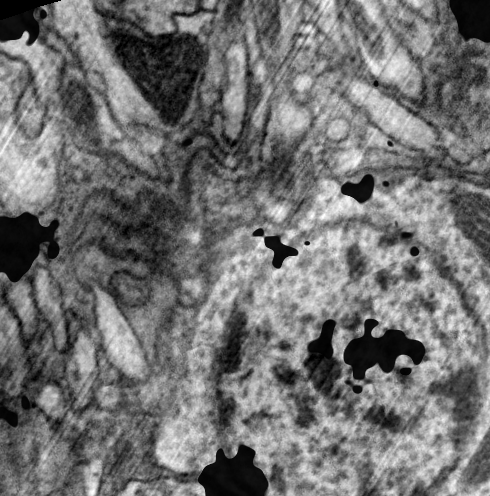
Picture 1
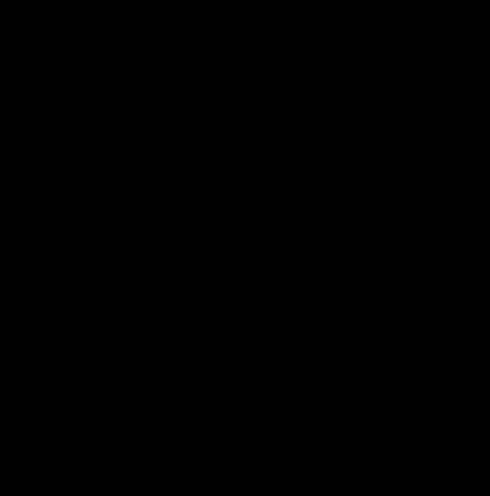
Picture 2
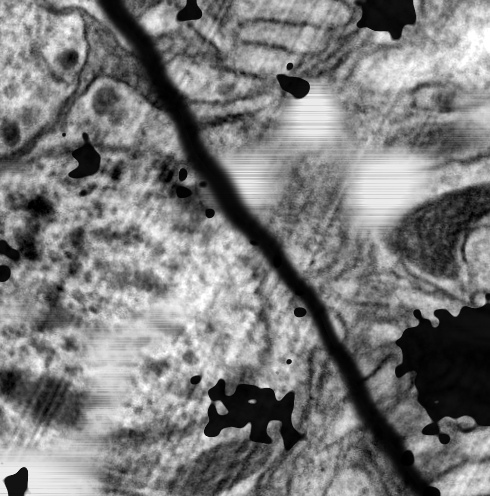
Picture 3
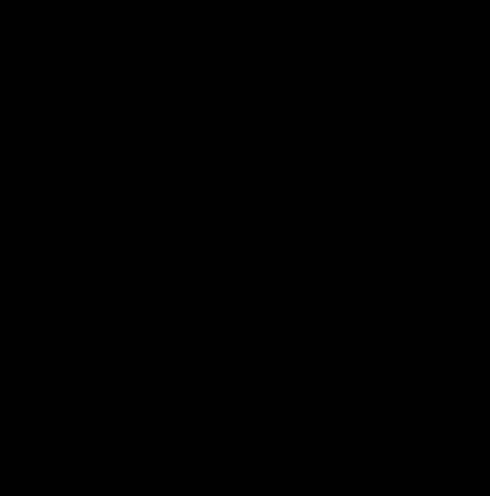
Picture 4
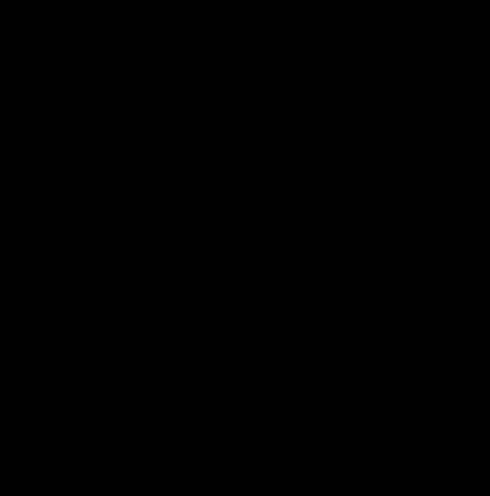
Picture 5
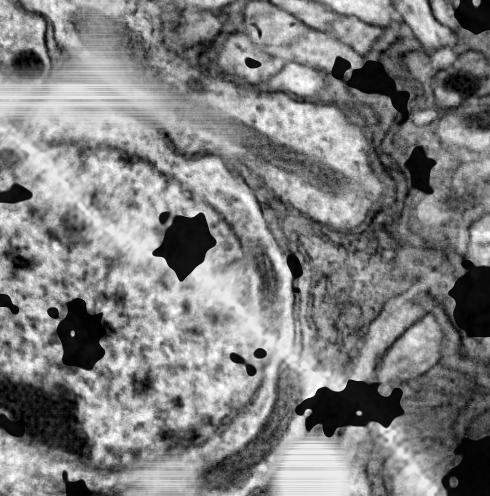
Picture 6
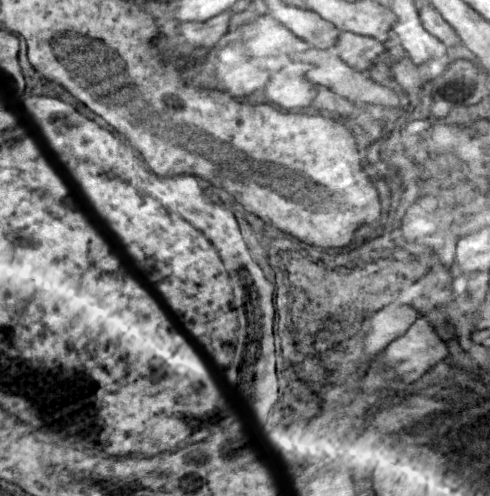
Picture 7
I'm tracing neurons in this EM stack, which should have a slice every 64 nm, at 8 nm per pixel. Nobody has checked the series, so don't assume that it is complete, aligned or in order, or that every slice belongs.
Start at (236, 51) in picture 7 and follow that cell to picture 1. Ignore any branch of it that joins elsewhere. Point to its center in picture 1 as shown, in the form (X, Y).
(81, 371)

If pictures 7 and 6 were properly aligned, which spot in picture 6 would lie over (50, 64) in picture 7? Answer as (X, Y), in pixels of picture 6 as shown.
(75, 46)

